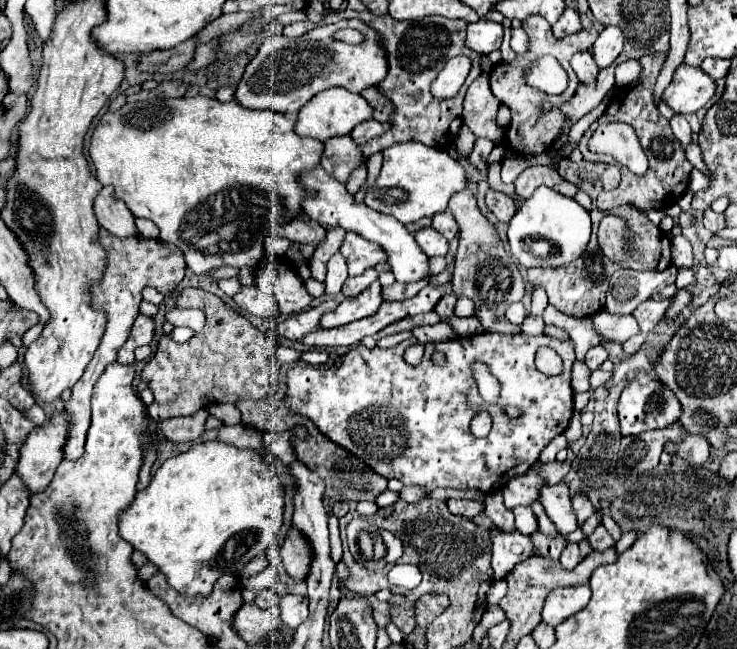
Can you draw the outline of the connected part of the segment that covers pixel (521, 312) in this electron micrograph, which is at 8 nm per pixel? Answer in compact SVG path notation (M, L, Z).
M514 303L514 305L510 305L508 311L506 311L506 317L510 319L510 323L520 325L520 323L524 321L524 317L526 317L526 309L524 309L524 305L522 305L522 303Z

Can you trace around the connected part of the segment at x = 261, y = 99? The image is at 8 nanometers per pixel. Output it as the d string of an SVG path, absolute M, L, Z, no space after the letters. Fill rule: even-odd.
M344 19L332 25L318 25L298 39L288 39L284 35L266 37L254 59L246 65L246 71L236 87L234 99L246 109L270 109L284 115L294 115L302 105L306 105L316 93L330 87L358 87L348 89L360 93L366 87L378 85L388 73L386 55L380 45L380 37L358 19ZM342 27L358 29L364 35L360 45L348 45L334 41L332 33Z

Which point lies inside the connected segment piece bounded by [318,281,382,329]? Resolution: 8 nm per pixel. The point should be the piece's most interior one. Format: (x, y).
(367, 303)

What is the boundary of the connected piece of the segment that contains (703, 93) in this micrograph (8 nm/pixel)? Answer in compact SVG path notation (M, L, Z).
M680 65L674 71L672 83L666 87L662 101L676 113L696 113L714 95L714 81L698 67Z

